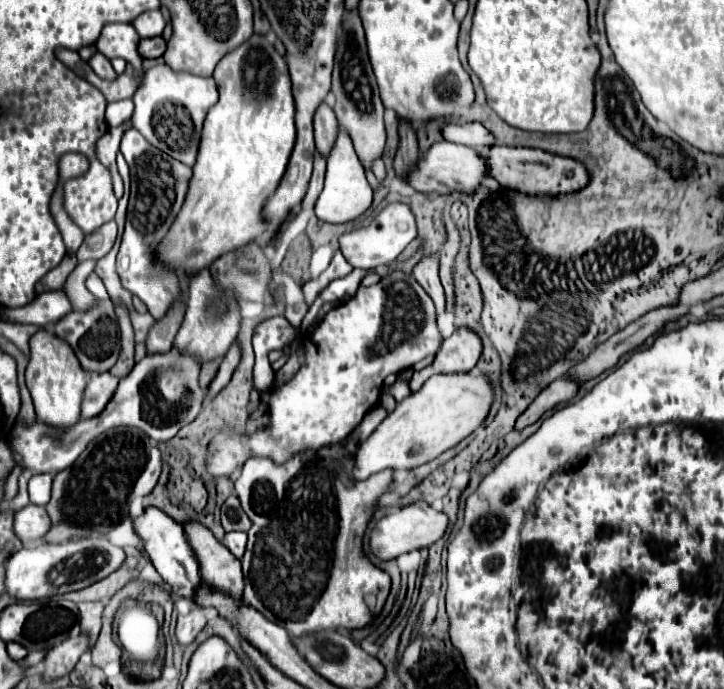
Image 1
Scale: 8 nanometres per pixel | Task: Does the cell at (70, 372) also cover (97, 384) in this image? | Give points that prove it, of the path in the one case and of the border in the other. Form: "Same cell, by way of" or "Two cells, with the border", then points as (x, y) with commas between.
Two cells, with the border (81, 418), (82, 401), (84, 391), (87, 385), (88, 375)

